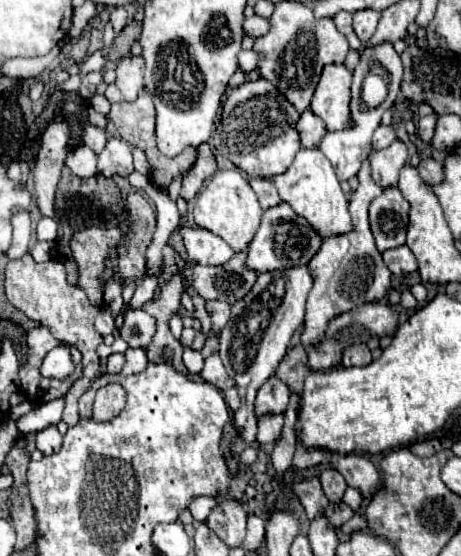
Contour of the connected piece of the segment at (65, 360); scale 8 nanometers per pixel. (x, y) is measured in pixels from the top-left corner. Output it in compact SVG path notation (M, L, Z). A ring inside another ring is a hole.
M58 344L52 348L42 364L42 376L44 378L66 378L74 370L74 364L70 360L70 346Z

